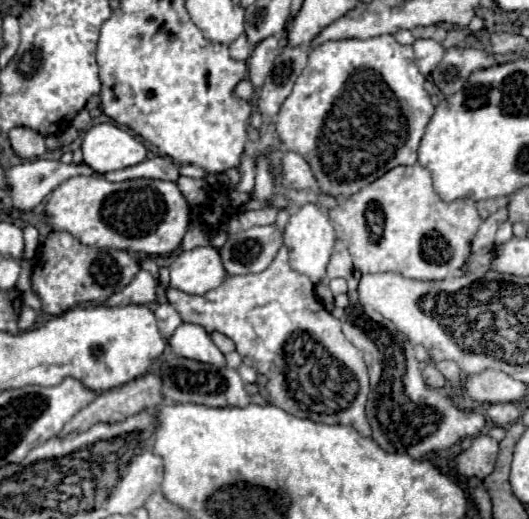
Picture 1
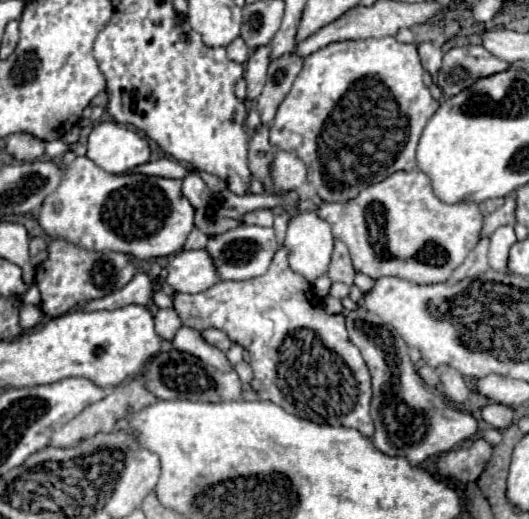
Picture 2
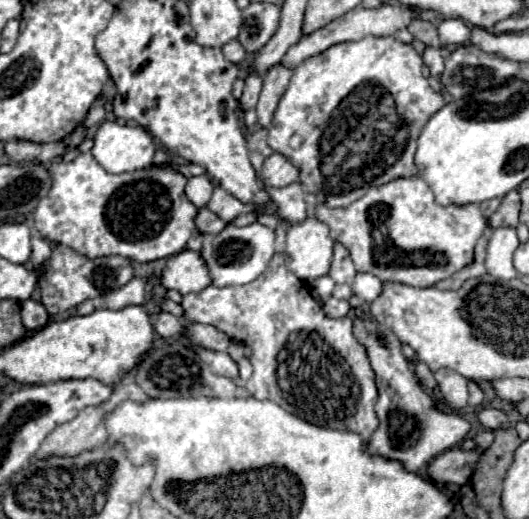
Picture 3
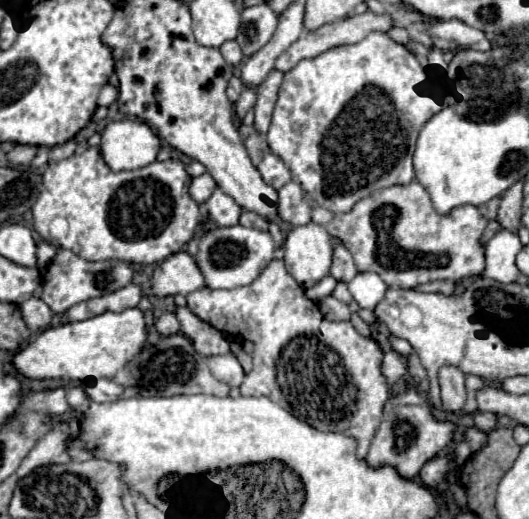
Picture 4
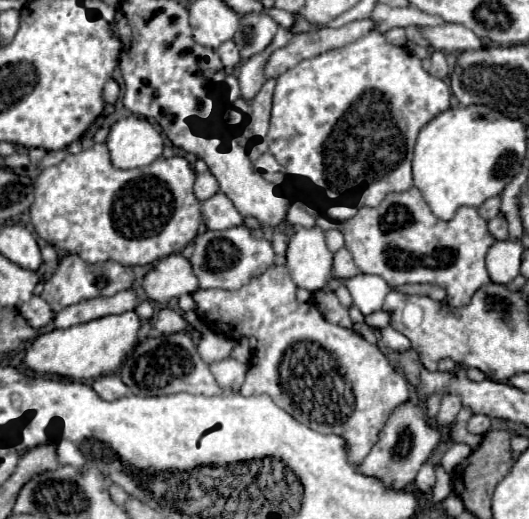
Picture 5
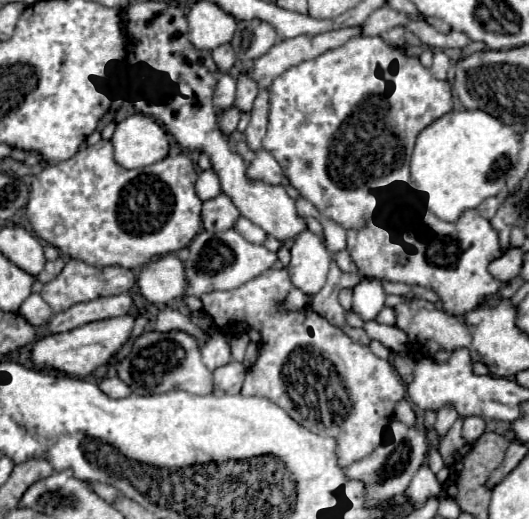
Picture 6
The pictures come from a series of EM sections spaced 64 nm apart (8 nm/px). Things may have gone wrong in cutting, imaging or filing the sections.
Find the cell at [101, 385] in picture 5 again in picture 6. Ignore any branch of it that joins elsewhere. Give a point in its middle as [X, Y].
[116, 389]

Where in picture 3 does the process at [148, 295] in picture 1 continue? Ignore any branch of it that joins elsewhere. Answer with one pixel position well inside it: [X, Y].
[134, 294]

